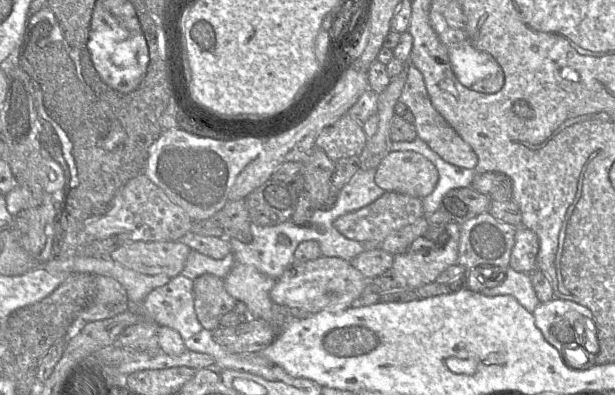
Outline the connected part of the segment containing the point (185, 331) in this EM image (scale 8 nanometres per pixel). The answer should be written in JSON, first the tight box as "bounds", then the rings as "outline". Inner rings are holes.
{"bounds":[140,275,203,341],"outline":[[[183,275],[152,290],[140,304],[140,314],[143,320],[178,331],[184,341],[203,329],[195,312],[193,280]]]}

